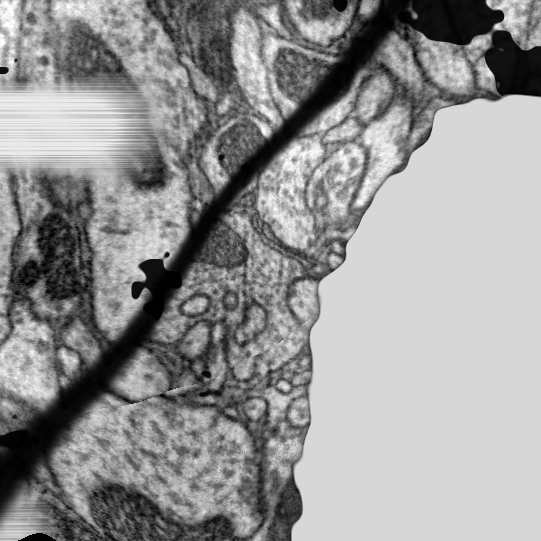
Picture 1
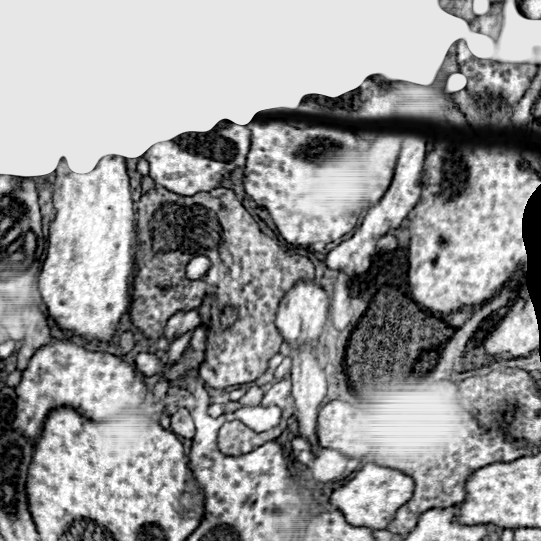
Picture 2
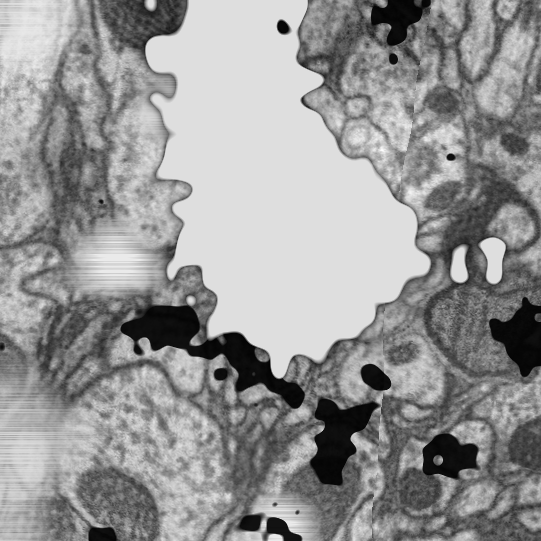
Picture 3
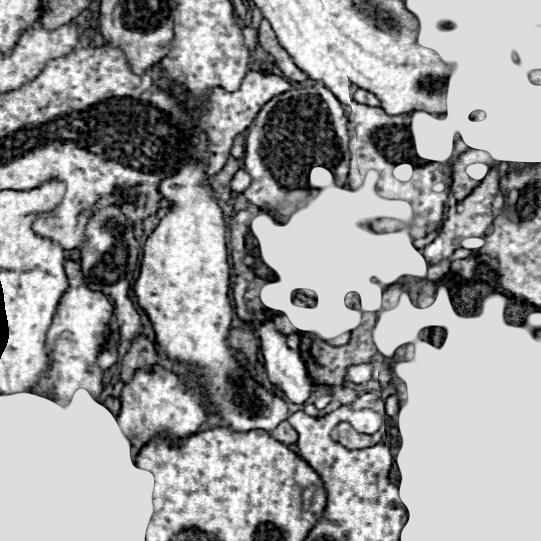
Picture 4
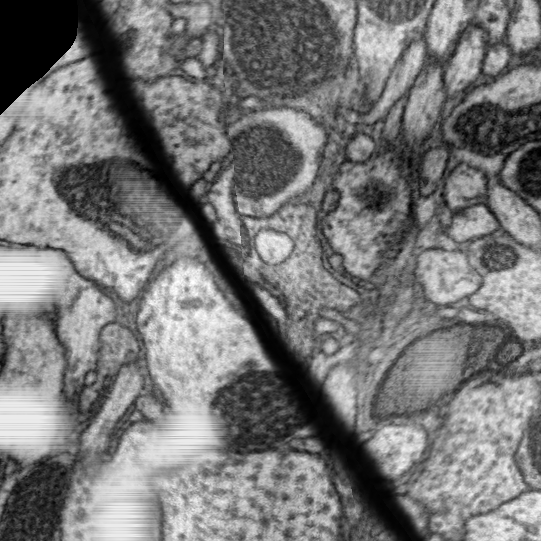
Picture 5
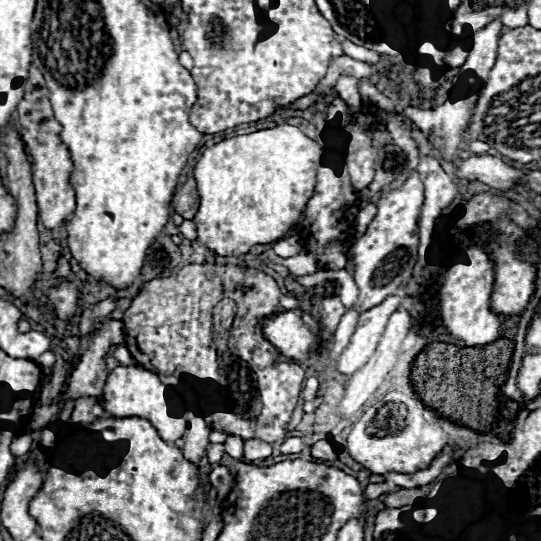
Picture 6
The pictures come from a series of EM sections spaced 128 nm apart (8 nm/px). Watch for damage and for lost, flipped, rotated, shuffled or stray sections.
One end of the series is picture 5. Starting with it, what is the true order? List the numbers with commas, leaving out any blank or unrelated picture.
5, 4, 2, 1, 3, 6

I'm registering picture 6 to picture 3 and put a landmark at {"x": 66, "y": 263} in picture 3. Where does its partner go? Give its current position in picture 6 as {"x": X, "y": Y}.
{"x": 45, "y": 321}

